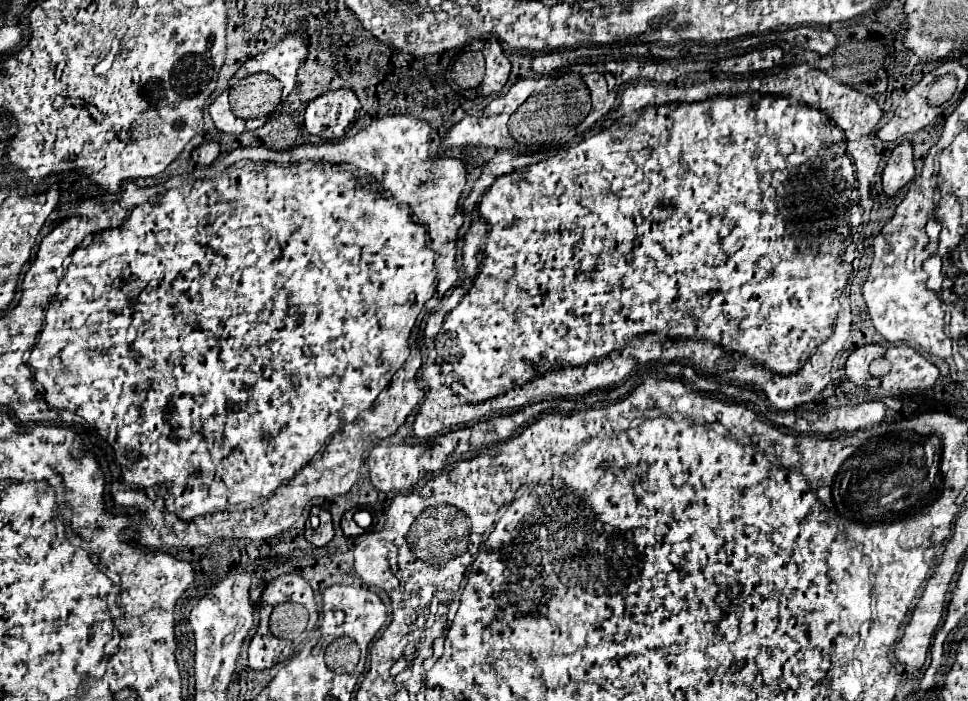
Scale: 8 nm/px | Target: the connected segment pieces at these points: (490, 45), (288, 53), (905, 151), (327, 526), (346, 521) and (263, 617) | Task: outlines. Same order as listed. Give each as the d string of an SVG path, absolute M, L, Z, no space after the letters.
M488 39L482 45L484 45L482 53L484 53L484 61L486 61L486 73L484 73L482 83L470 91L480 97L486 97L486 95L498 93L506 85L508 75L510 75L510 61L504 55L504 51L496 39Z
M304 27L284 37L280 43L276 43L266 53L248 59L230 81L238 81L242 79L242 75L268 73L282 83L286 93L290 93L296 85L296 71L300 67L300 61L306 59L308 55L308 49L304 47L302 39L304 39Z
M908 141L900 143L882 173L882 189L888 197L894 197L906 183L914 177L914 159L912 159L912 145Z
M316 507L316 517L320 519L320 525L318 525L318 529L306 529L306 533L304 533L304 537L310 541L310 543L314 543L316 547L324 547L332 537L334 537L334 527L332 527L332 517L330 517L330 513L326 511L326 509L320 509L320 507Z
M346 511L346 513L344 513L344 517L342 517L342 531L344 531L344 535L348 535L348 537L358 537L358 535L364 533L364 529L354 523L352 513L354 513L354 511Z
M288 573L288 575L280 575L278 579L274 579L262 593L262 607L260 607L260 621L268 621L272 609L278 603L302 603L308 611L310 611L310 623L314 627L316 619L318 619L318 609L316 609L316 601L314 601L314 593L310 583L296 575L296 573Z

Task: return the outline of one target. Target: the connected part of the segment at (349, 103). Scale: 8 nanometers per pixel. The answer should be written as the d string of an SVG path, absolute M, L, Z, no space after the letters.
M350 89L326 91L312 99L304 113L304 125L312 135L322 139L338 139L346 133L360 111L360 101Z

